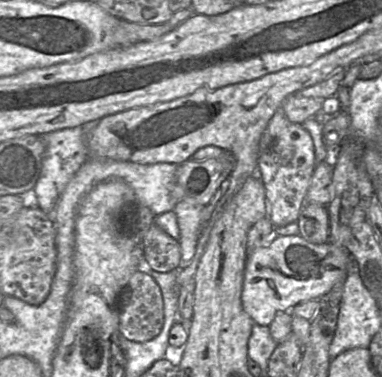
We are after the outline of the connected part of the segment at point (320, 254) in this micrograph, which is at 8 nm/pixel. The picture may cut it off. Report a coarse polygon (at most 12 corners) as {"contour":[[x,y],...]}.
{"contour":[[275,235],[247,256],[242,306],[255,324],[319,300],[350,253]]}

